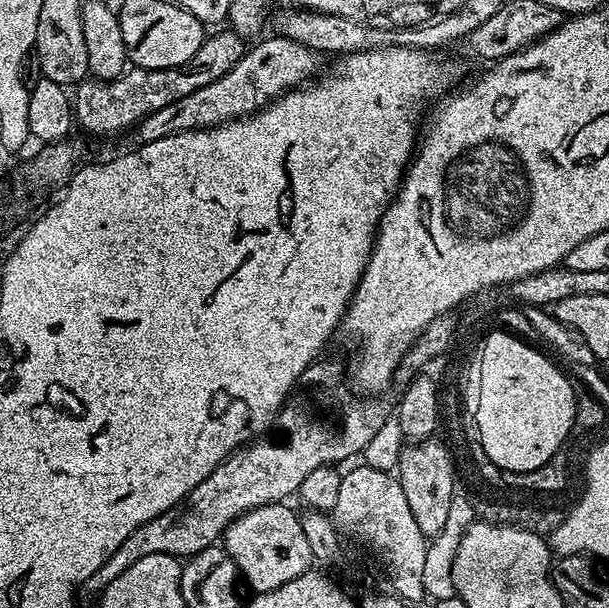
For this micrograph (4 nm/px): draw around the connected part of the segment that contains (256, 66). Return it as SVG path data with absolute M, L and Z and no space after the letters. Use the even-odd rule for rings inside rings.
M279 35L262 40L257 40L253 49L251 46L244 52L242 59L238 59L238 63L234 63L234 67L230 67L230 71L226 71L222 79L214 79L214 83L198 87L198 91L186 95L186 99L166 103L166 107L158 107L158 111L146 115L135 126L135 140L145 145L154 143L154 139L166 139L166 135L178 135L191 129L211 129L214 125L235 121L237 117L246 117L271 105L289 89L305 84L306 79L317 72L318 54L315 49Z

